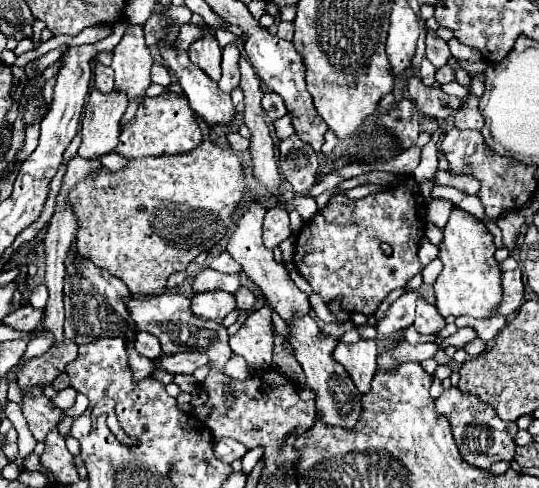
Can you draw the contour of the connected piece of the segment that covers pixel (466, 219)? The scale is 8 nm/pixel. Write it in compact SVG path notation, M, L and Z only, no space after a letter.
M452 206L450 218L442 228L442 242L438 246L438 258L444 264L444 270L434 282L436 308L446 316L474 316L474 318L490 318L496 314L498 302L502 302L502 286L500 286L500 268L494 260L494 238L478 222L472 214L464 212L458 206Z

